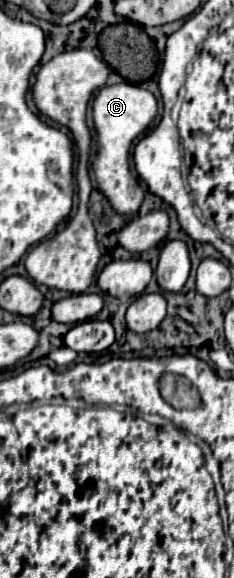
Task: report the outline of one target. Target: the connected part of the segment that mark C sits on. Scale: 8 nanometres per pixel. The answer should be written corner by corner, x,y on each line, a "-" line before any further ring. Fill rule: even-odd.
121,82
115,86
105,86
93,100
93,122
99,138
99,148
93,160
95,178
99,190
107,196
113,210
121,216
137,214
143,202
145,194
129,170
129,148
131,142
155,122
155,118
157,118
155,96
137,84

